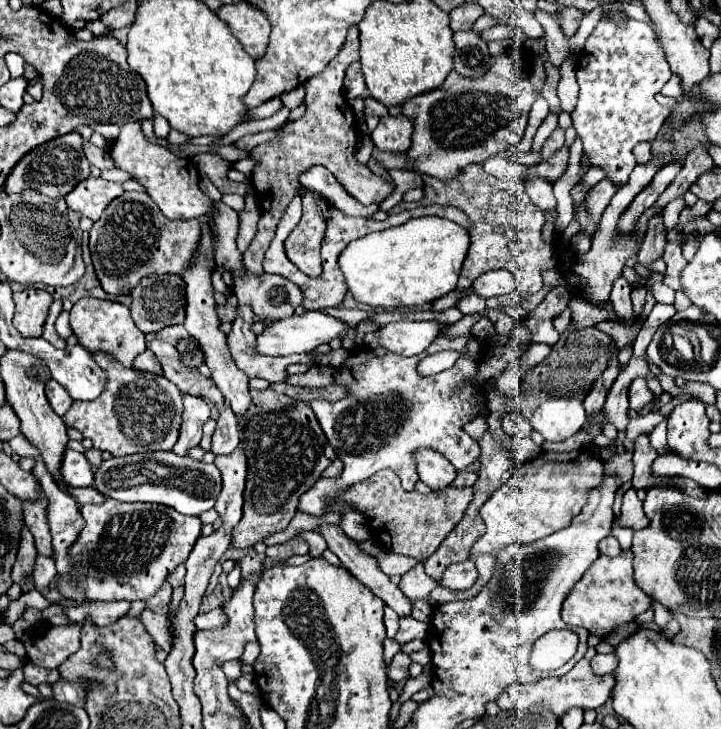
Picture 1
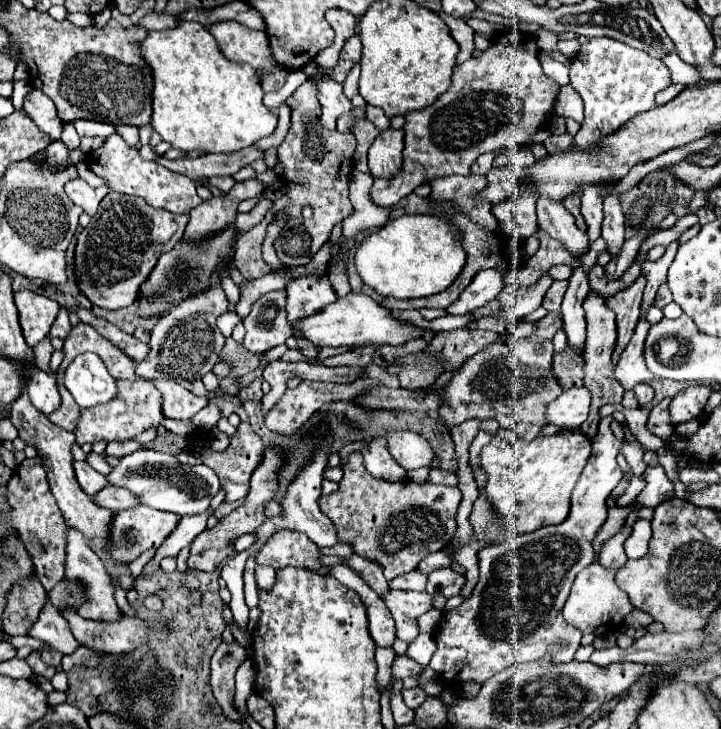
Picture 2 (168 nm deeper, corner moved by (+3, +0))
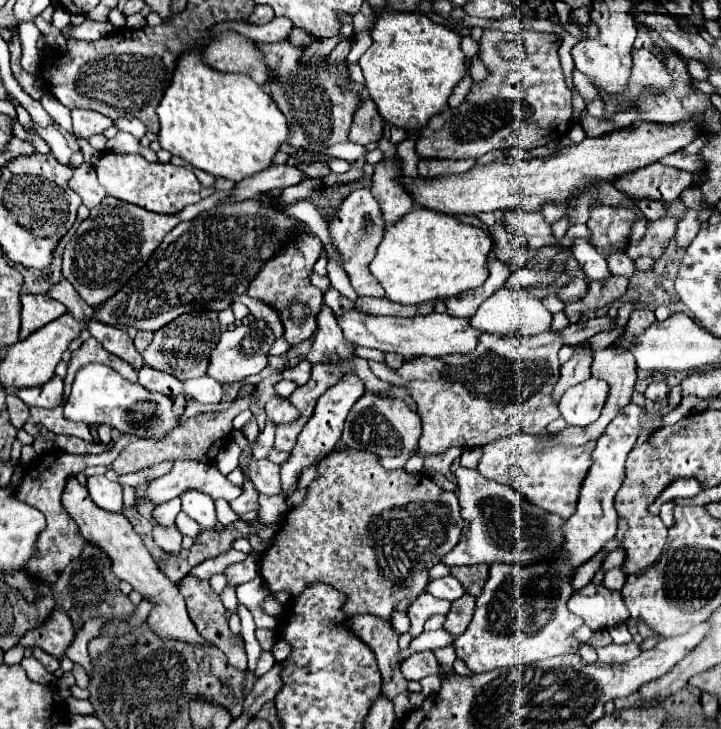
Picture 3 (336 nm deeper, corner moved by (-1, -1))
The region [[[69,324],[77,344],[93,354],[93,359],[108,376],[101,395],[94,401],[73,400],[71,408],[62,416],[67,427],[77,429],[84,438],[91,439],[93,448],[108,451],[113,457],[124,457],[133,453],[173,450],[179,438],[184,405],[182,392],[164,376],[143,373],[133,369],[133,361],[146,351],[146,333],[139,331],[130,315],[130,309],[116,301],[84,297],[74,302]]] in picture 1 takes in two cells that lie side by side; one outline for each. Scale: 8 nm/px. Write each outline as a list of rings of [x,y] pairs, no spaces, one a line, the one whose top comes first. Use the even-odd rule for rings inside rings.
[[[84,297],[74,302],[72,308],[69,320],[72,334],[77,337],[77,344],[92,354],[103,352],[106,355],[112,355],[113,359],[116,359],[122,366],[132,368],[134,359],[140,356],[140,353],[146,351],[146,333],[139,331],[135,326],[133,318],[130,315],[130,309],[126,305],[111,300]]]
[[[103,352],[93,354],[93,359],[108,376],[108,382],[101,395],[94,401],[73,400],[71,408],[62,416],[67,427],[77,429],[84,438],[91,439],[93,448],[108,451],[113,457],[124,457],[133,453],[173,450],[179,438],[184,405],[182,392],[164,376],[143,373],[133,368],[122,366],[112,355]]]

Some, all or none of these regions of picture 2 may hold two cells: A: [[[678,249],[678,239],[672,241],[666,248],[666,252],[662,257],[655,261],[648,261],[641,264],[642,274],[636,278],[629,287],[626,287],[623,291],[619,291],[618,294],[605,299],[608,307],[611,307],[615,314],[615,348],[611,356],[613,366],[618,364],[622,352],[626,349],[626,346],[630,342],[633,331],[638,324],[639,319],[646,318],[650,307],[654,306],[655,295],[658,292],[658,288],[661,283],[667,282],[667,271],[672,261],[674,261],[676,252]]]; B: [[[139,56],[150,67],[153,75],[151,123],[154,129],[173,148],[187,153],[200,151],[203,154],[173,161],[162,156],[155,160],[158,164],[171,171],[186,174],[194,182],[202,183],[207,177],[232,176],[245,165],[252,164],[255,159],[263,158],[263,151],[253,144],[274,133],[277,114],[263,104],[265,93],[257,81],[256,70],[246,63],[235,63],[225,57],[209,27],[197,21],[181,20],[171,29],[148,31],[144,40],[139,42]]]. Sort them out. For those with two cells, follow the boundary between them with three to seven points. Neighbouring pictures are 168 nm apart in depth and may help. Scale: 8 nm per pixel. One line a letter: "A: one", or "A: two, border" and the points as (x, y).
A: two, border (642, 272), (646, 282), (642, 292), (639, 318)
B: two, border (252, 146), (245, 146), (232, 152), (207, 152), (203, 154)

